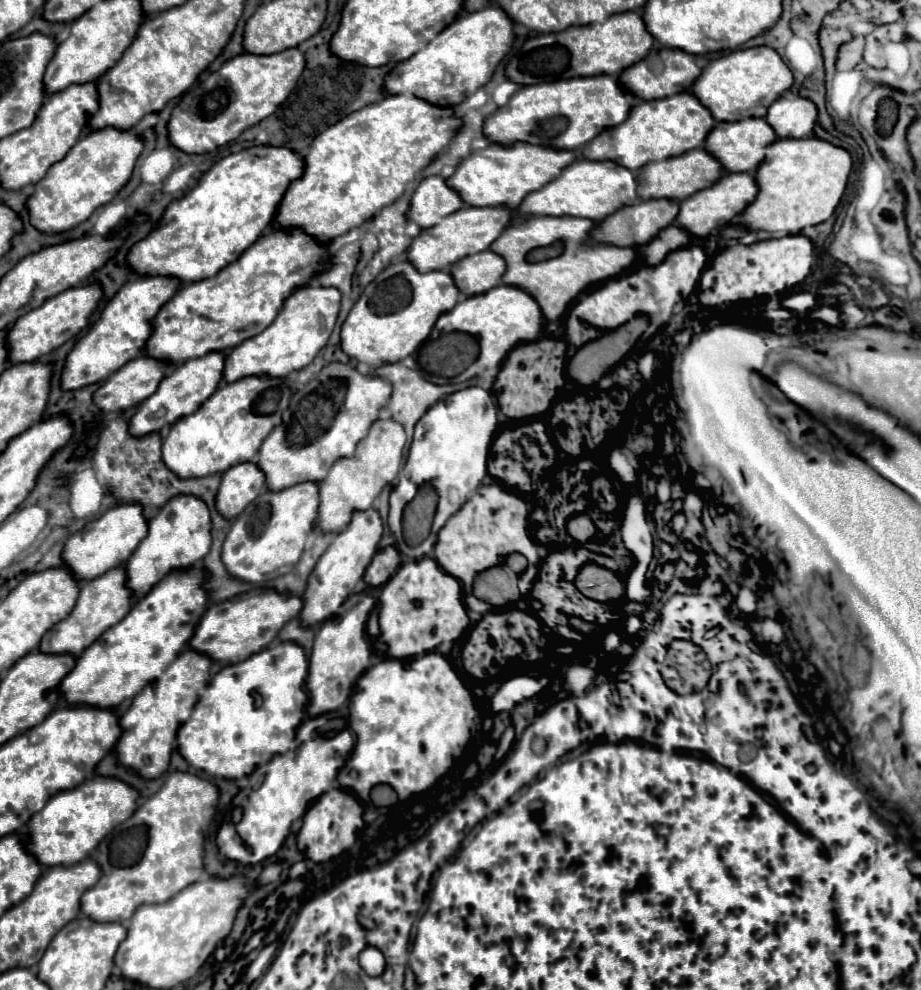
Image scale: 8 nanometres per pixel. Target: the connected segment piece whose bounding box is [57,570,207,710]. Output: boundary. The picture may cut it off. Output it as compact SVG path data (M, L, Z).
M181 570L167 574L155 584L149 594L131 606L119 624L103 632L103 636L75 660L73 670L57 688L63 700L71 706L117 710L123 700L133 698L143 686L159 678L167 664L187 646L205 612L207 592L201 590L205 578L207 572L203 570Z

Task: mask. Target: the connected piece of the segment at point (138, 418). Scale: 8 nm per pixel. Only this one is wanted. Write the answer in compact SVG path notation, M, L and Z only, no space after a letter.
M209 352L201 358L193 358L177 368L173 368L161 382L155 394L151 394L147 400L143 400L135 414L129 418L129 432L131 436L147 436L151 432L159 432L163 426L177 422L183 416L189 416L203 404L215 388L223 380L223 354L221 352Z

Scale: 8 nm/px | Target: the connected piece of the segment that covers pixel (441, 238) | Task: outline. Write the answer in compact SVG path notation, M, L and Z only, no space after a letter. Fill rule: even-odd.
M463 206L459 212L453 212L451 216L443 218L437 226L423 230L417 238L411 240L407 248L407 260L419 268L419 272L431 272L431 270L449 270L451 264L457 260L483 252L491 246L491 242L503 232L503 228L511 220L511 210L505 206L499 208L475 208L475 206Z

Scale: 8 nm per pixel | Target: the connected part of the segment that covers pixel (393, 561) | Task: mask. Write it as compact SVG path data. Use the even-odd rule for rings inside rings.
M387 546L383 550L379 550L371 564L367 566L367 572L363 574L363 580L367 586L383 586L399 568L399 560L401 560L401 554L397 552L395 546Z

